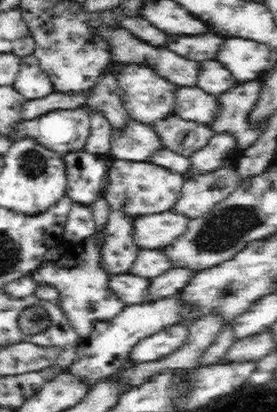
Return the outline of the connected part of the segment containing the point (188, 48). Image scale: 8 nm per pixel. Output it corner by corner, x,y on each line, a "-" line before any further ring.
171,35
173,42
169,42
169,50
176,52
177,54
184,56
189,60
194,61
207,61
207,60
217,60
217,54
221,50
225,42
225,37
219,35
199,35
199,36
177,36

